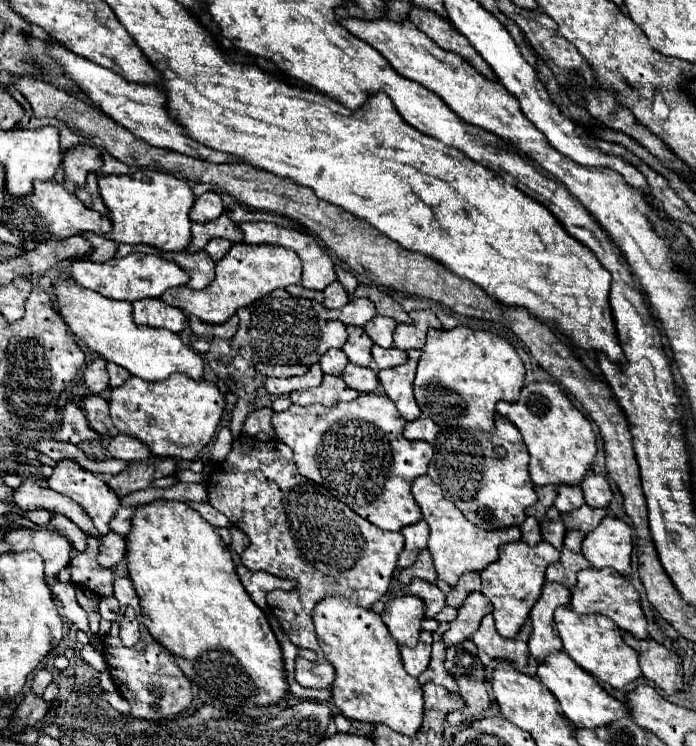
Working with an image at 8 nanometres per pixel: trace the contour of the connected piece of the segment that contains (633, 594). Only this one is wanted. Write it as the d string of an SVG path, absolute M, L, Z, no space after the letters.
M584 569L578 573L578 583L572 591L572 601L570 601L572 611L584 615L584 613L596 613L596 615L606 615L612 619L622 631L630 631L634 637L644 639L648 637L646 633L646 617L640 607L640 595L632 587L632 583L622 577L614 569Z

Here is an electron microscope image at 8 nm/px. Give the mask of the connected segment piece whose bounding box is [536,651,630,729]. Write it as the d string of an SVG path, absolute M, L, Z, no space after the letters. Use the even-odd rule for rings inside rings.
M564 651L550 653L544 661L540 661L536 675L554 693L554 697L562 705L564 717L574 727L596 729L596 727L608 725L614 719L630 717L630 713L624 709L624 703L620 703L618 699L614 699L612 695L608 695L602 689L602 685L596 679L592 679L592 675L588 675L586 671L582 671L582 667L576 667L576 663L572 663L572 659L568 659L568 655L564 655Z

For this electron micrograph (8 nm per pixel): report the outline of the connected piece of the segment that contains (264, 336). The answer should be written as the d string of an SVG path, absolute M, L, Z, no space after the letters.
M276 289L268 295L264 295L262 299L254 301L252 305L238 309L240 327L238 327L234 339L212 339L212 343L210 343L210 351L206 353L206 359L212 367L212 371L224 379L224 375L226 375L224 371L230 367L230 361L236 355L248 355L254 365L260 361L260 363L270 363L270 365L308 365L310 367L316 363L316 351L318 351L318 355L322 355L332 347L340 349L348 339L346 325L340 321L324 321L324 319L316 317L316 311L310 305L312 303L308 299L298 299L298 297L292 297L284 289Z

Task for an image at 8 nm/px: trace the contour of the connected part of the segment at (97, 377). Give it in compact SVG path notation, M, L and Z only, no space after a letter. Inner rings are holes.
M98 357L94 359L86 371L84 371L84 383L90 393L104 393L108 389L108 371L106 371L106 359Z

